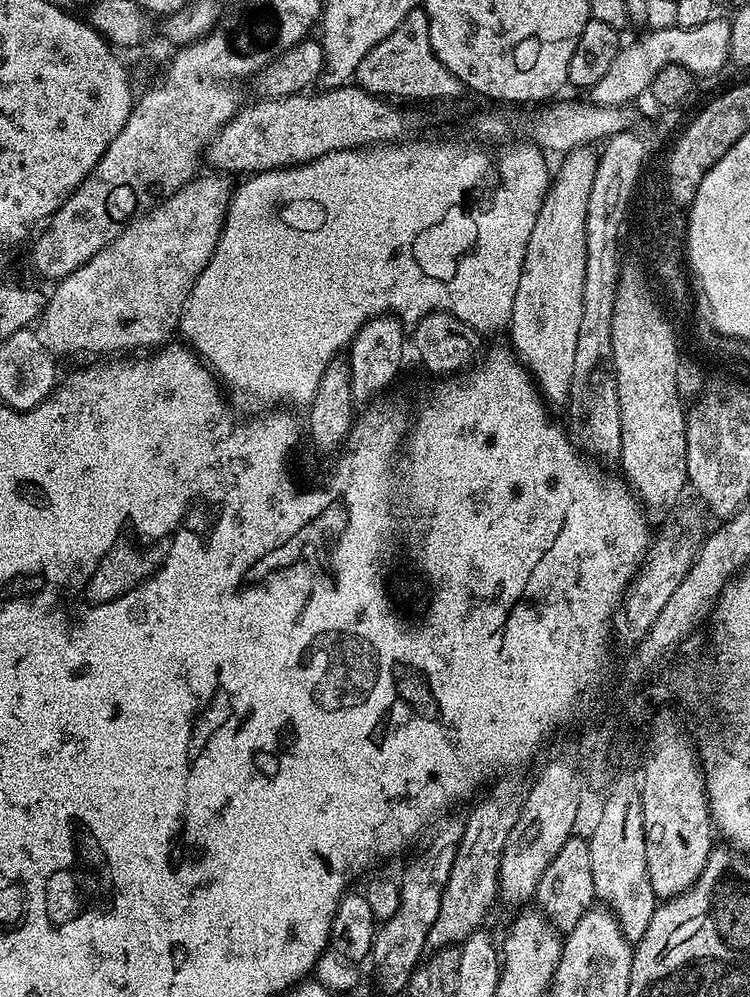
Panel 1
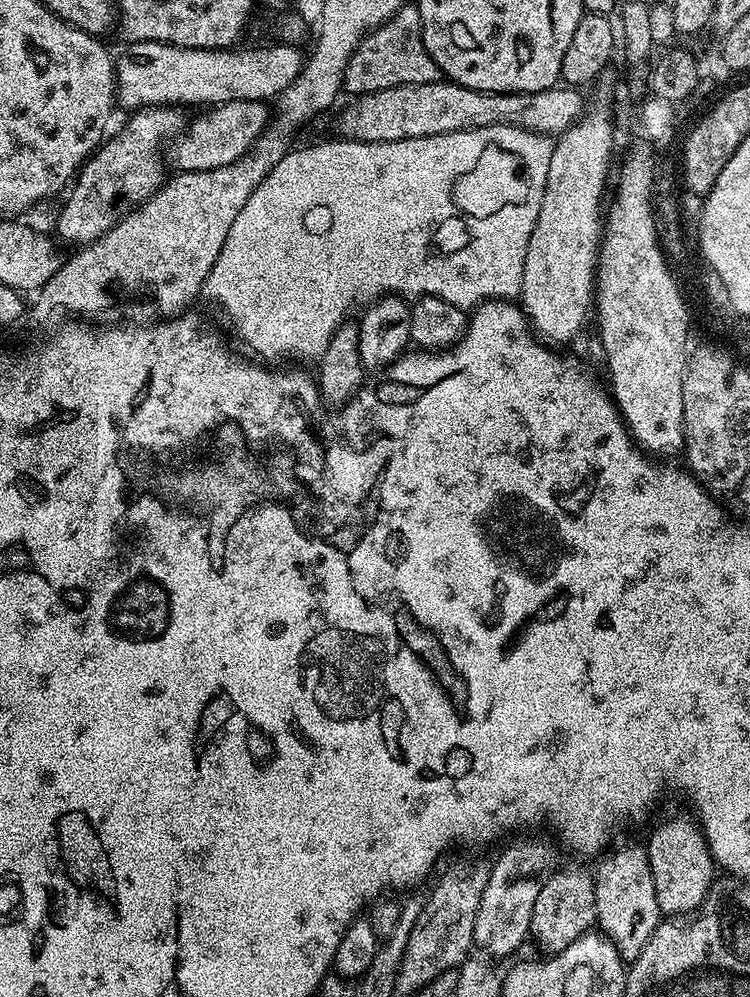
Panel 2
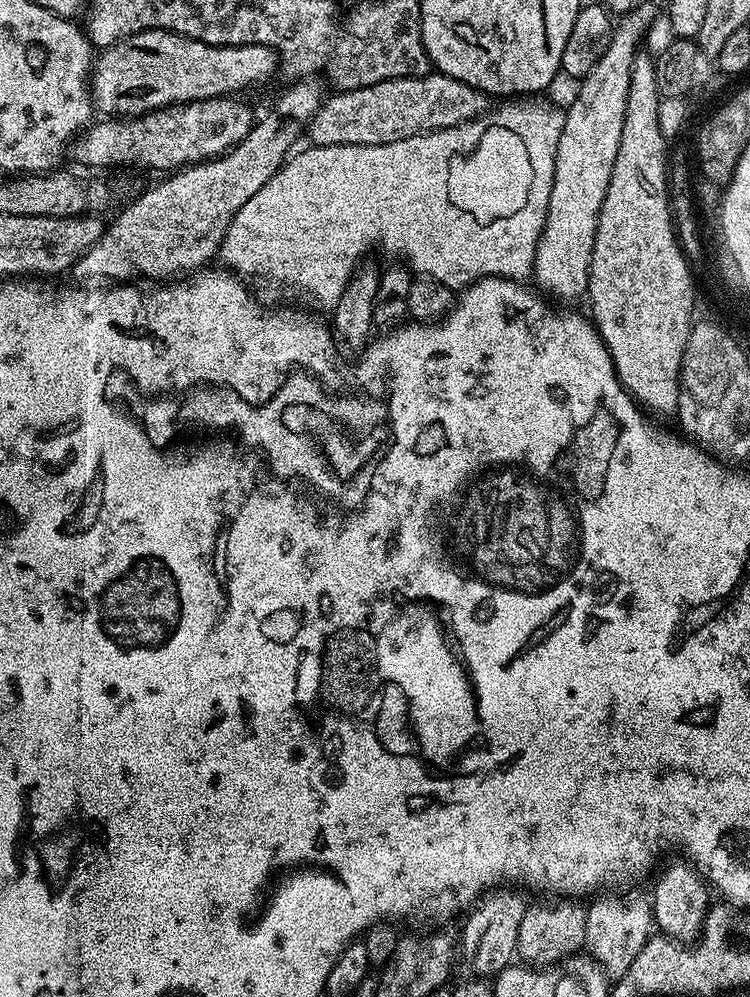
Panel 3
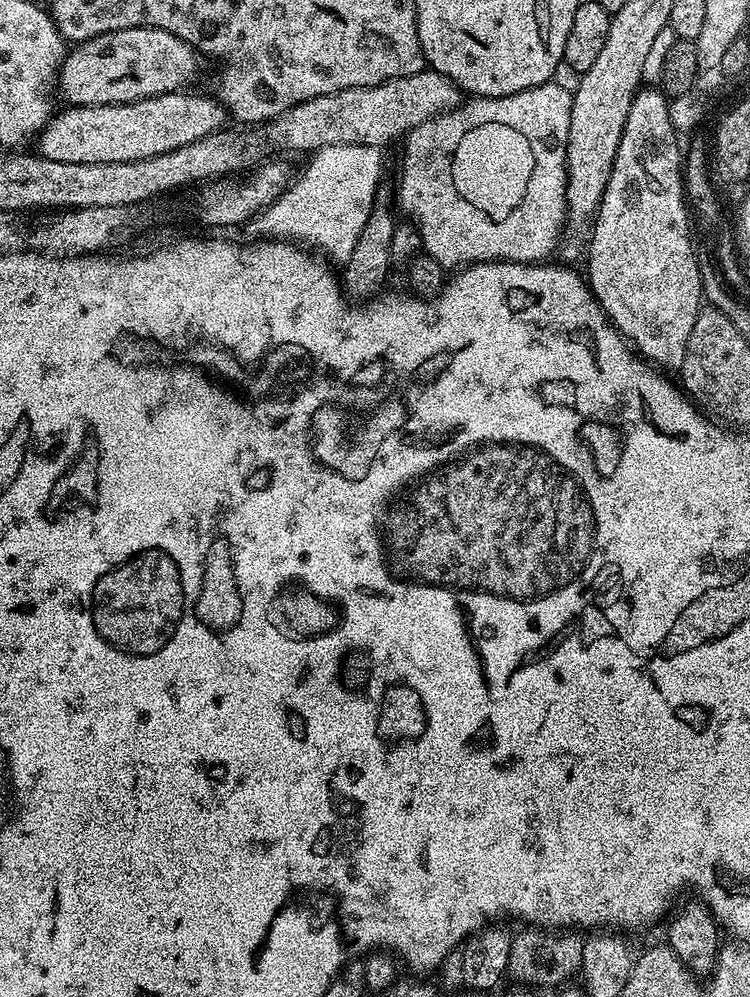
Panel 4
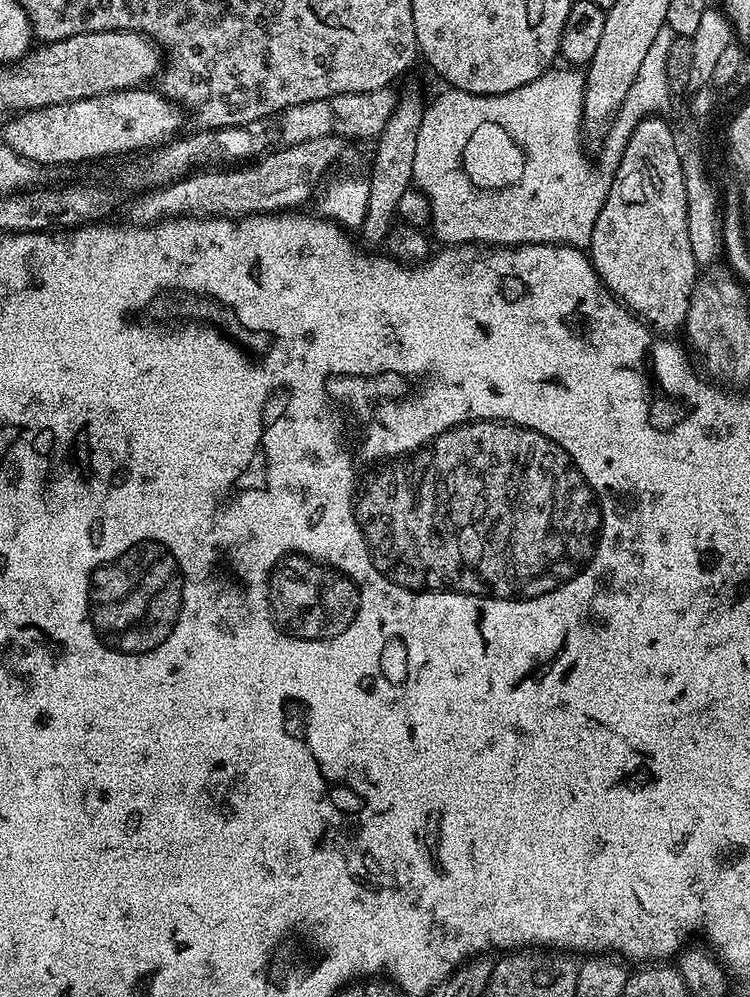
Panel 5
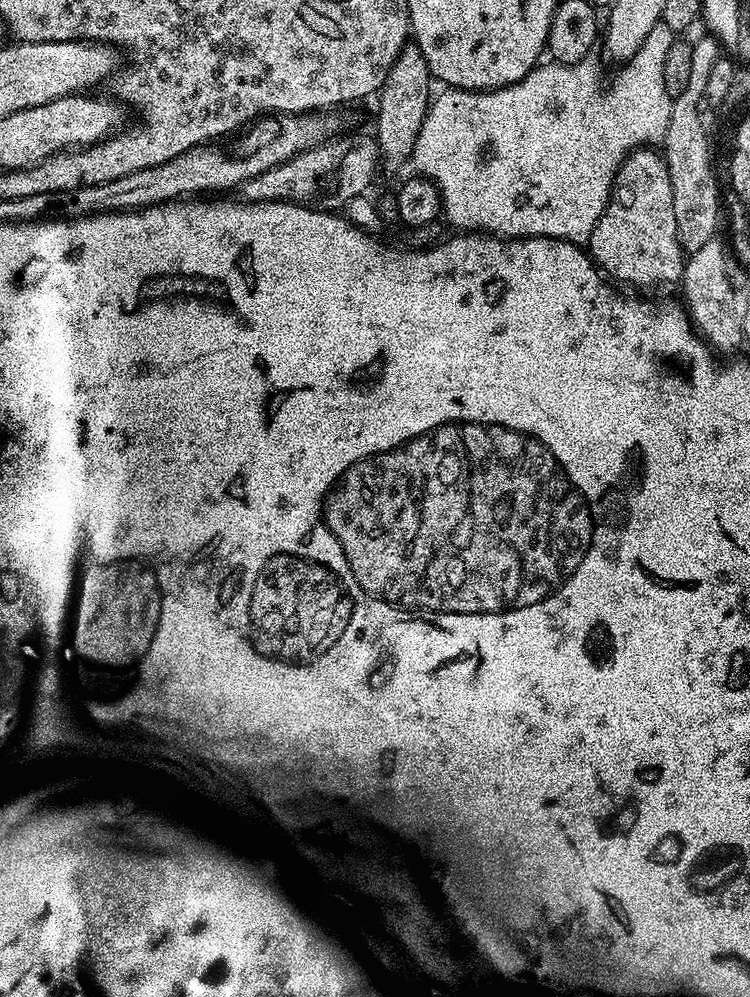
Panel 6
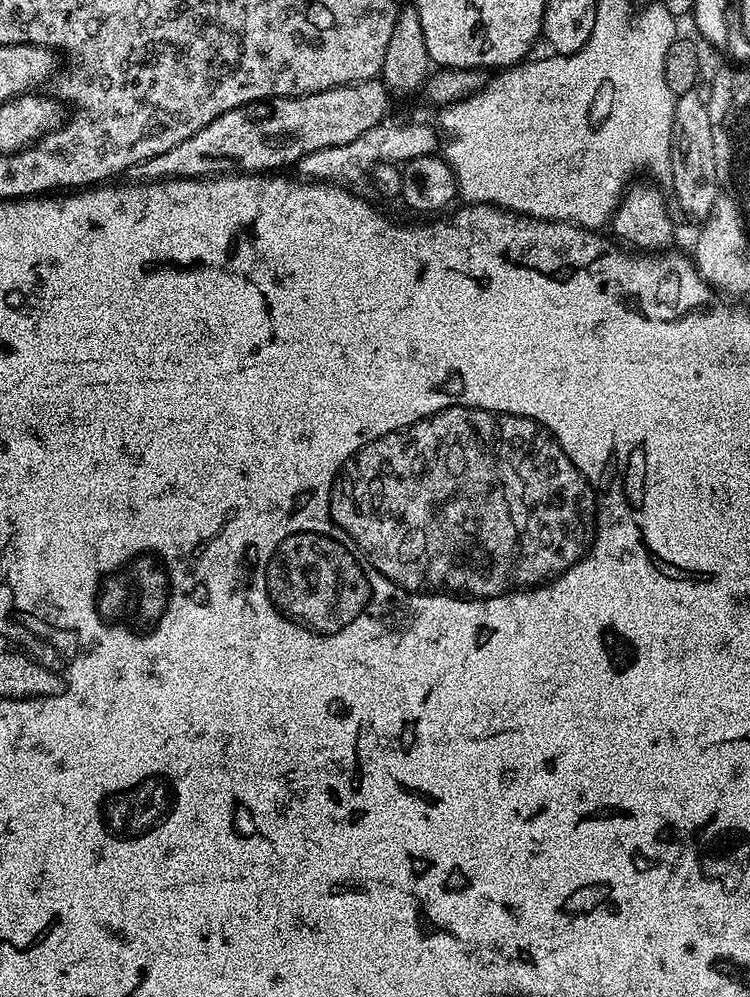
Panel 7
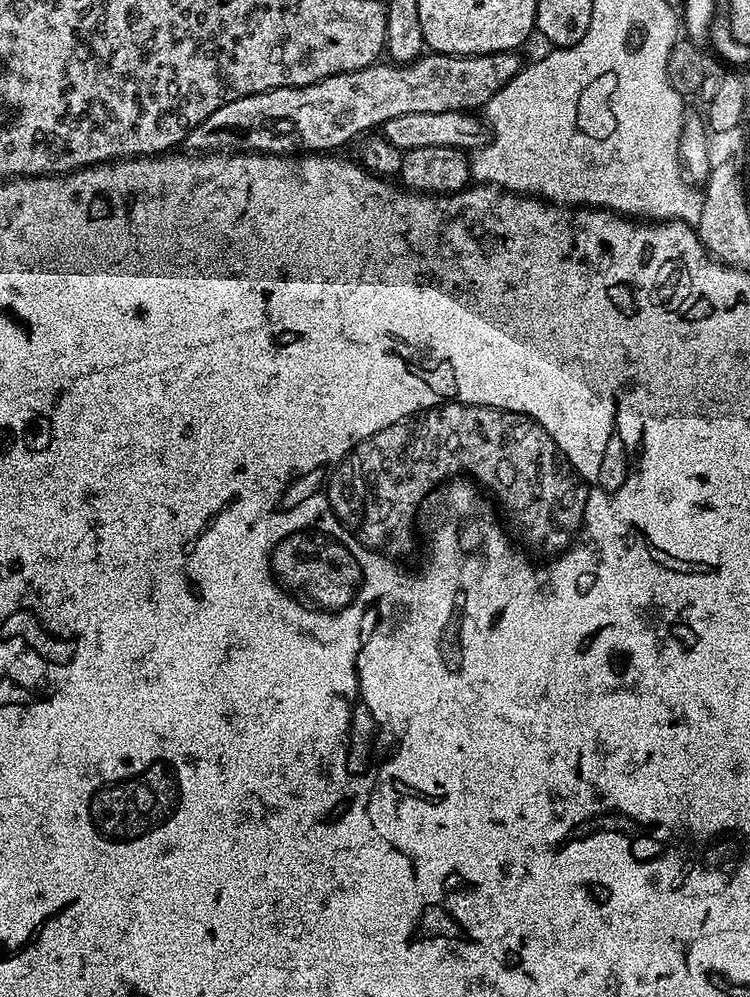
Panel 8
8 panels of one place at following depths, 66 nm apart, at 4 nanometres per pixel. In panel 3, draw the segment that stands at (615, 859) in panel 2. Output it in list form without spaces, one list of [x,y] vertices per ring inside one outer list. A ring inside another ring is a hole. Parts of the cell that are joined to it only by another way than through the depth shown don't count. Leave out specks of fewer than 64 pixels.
[[[636,890],[602,894],[587,905],[588,918],[584,939],[587,955],[601,964],[612,978],[619,978],[626,974],[626,970],[630,970],[630,962],[634,962],[634,958],[642,954],[642,946],[646,946],[654,932],[651,895],[647,891],[632,891]]]

